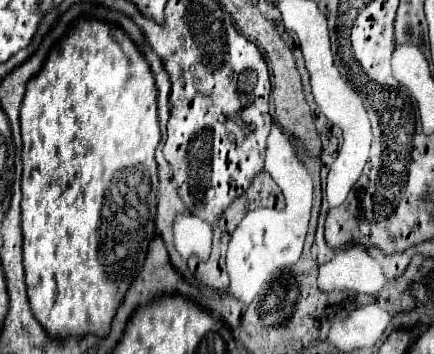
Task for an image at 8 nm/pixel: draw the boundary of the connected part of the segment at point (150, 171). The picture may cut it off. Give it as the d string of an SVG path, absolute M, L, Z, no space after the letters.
M81 16L75 26L57 42L53 44L43 70L39 70L37 76L33 76L27 82L27 90L21 104L21 136L23 136L23 176L21 176L21 220L23 220L23 262L25 262L25 284L27 284L27 296L29 306L37 322L45 328L49 336L83 336L83 334L107 334L109 324L113 320L113 314L117 312L117 306L121 304L121 298L125 296L125 290L137 278L147 246L155 236L155 206L157 206L157 162L155 162L155 150L159 144L159 118L157 118L157 88L155 78L151 72L149 62L145 56L137 50L133 40L123 32L123 28L85 18Z

